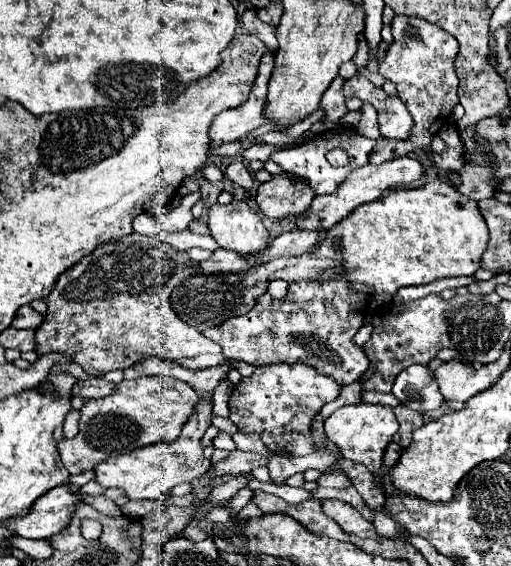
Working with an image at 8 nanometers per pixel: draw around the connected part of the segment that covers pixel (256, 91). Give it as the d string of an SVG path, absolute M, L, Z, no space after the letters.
M265 54L259 64L259 74L253 82L249 98L227 112L221 112L211 124L211 144L225 144L241 140L249 130L269 122L265 118L265 102L267 102L267 84L273 72L273 54Z

